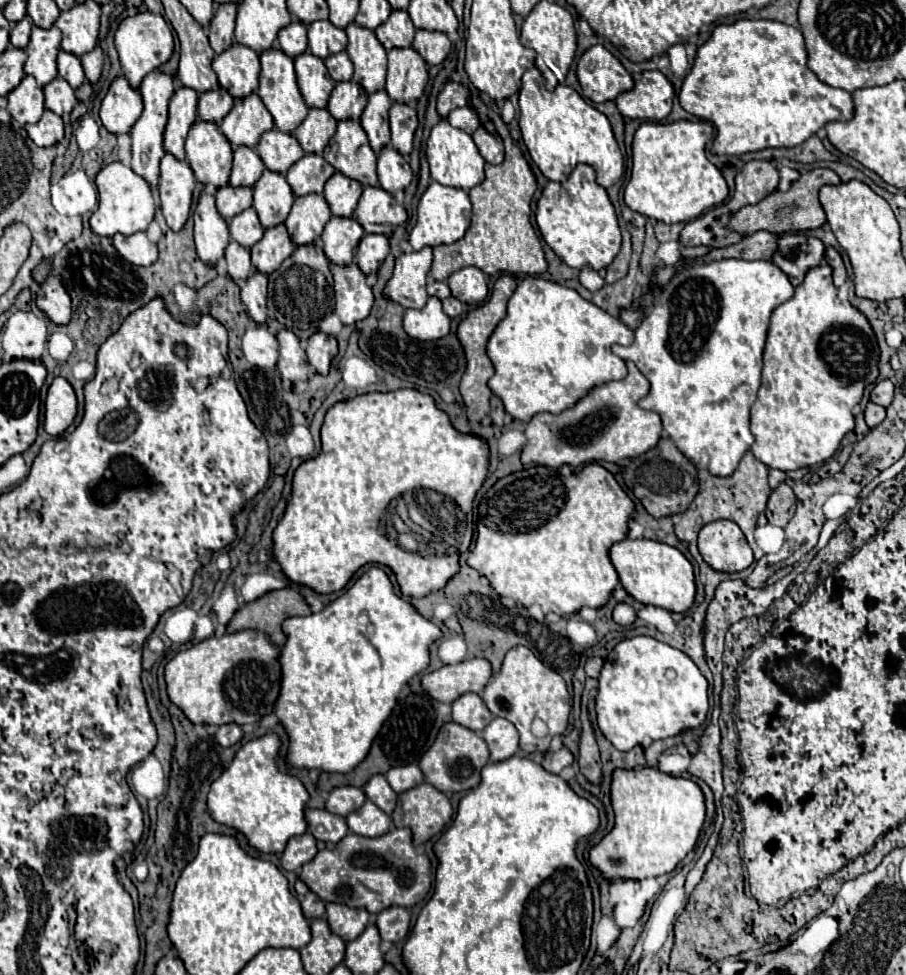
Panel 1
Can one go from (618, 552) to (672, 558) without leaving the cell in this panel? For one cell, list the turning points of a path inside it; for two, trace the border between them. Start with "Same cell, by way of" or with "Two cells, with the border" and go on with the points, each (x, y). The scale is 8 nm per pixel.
Same cell, by way of (667, 578)

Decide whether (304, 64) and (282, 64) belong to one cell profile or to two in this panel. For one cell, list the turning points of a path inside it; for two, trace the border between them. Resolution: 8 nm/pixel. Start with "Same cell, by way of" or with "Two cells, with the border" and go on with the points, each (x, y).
Two cells, with the border (294, 59), (296, 81), (299, 85), (299, 90), (301, 91), (301, 94), (303, 95), (303, 98), (305, 99), (305, 102), (307, 103), (308, 107)

